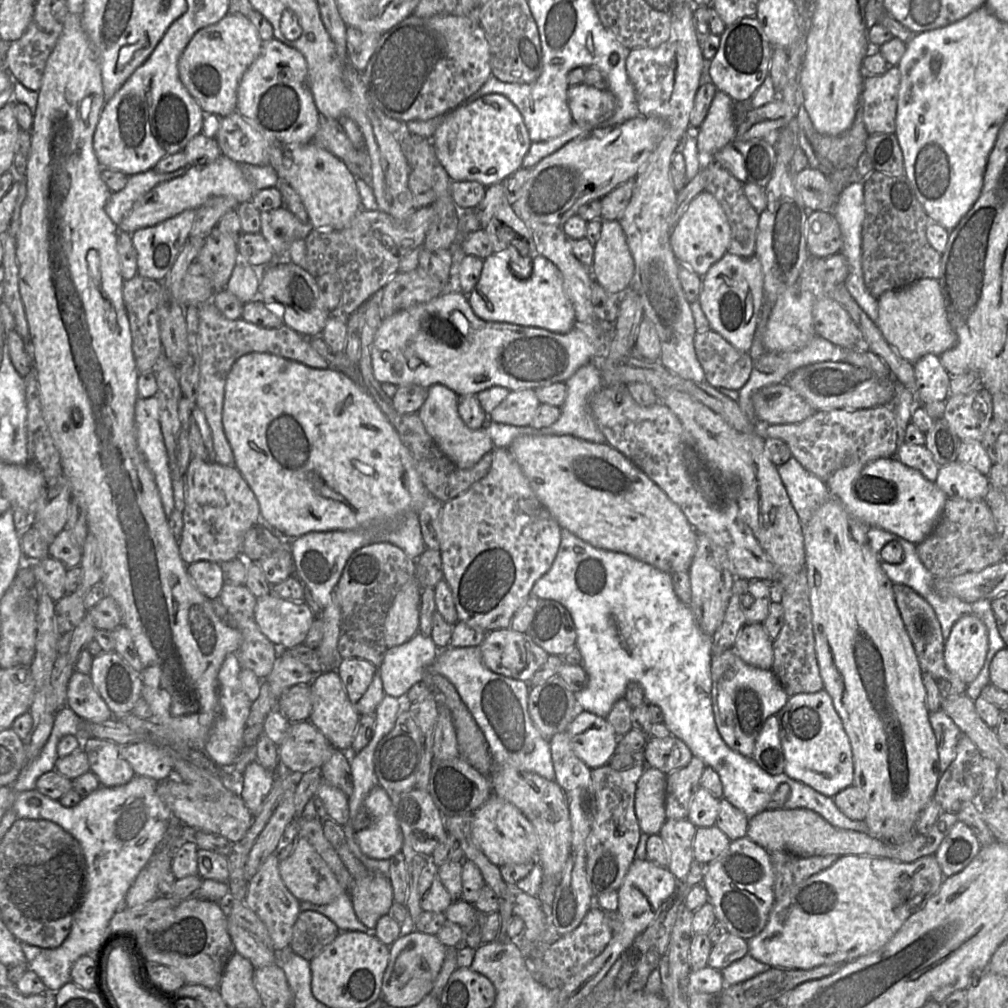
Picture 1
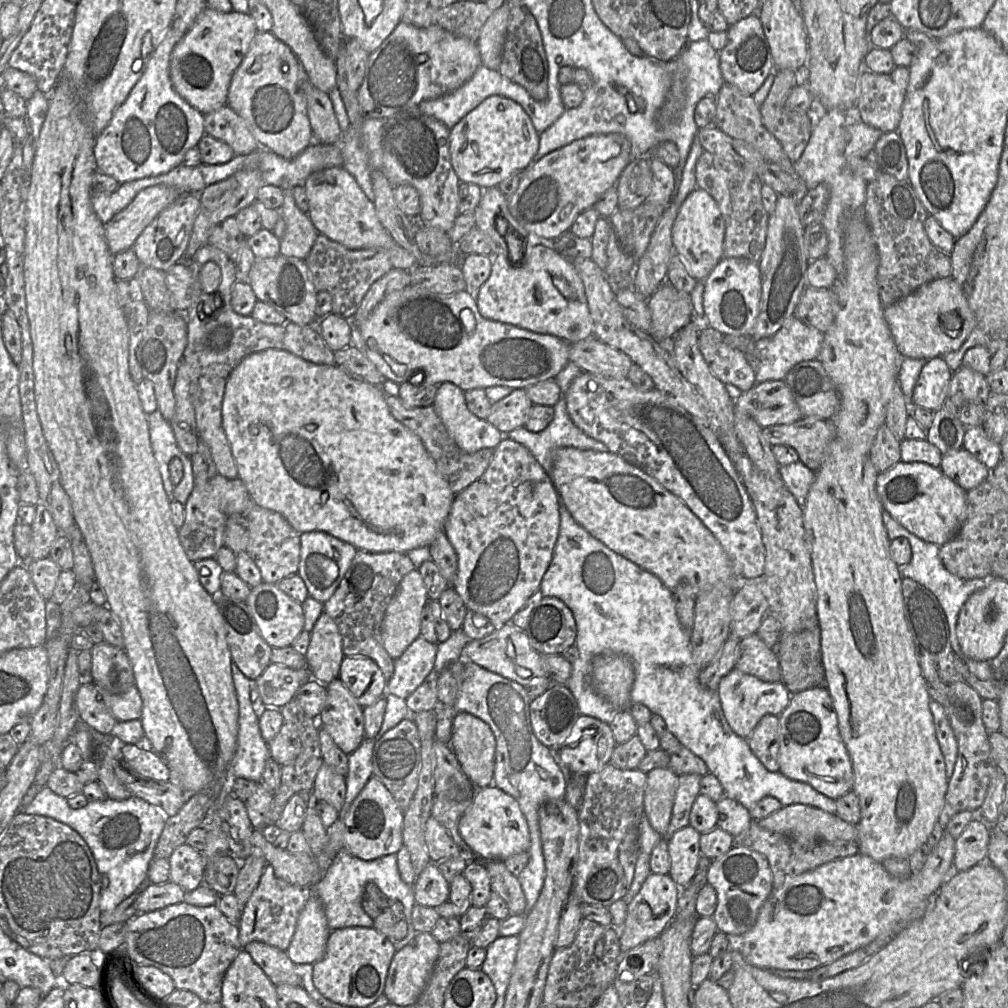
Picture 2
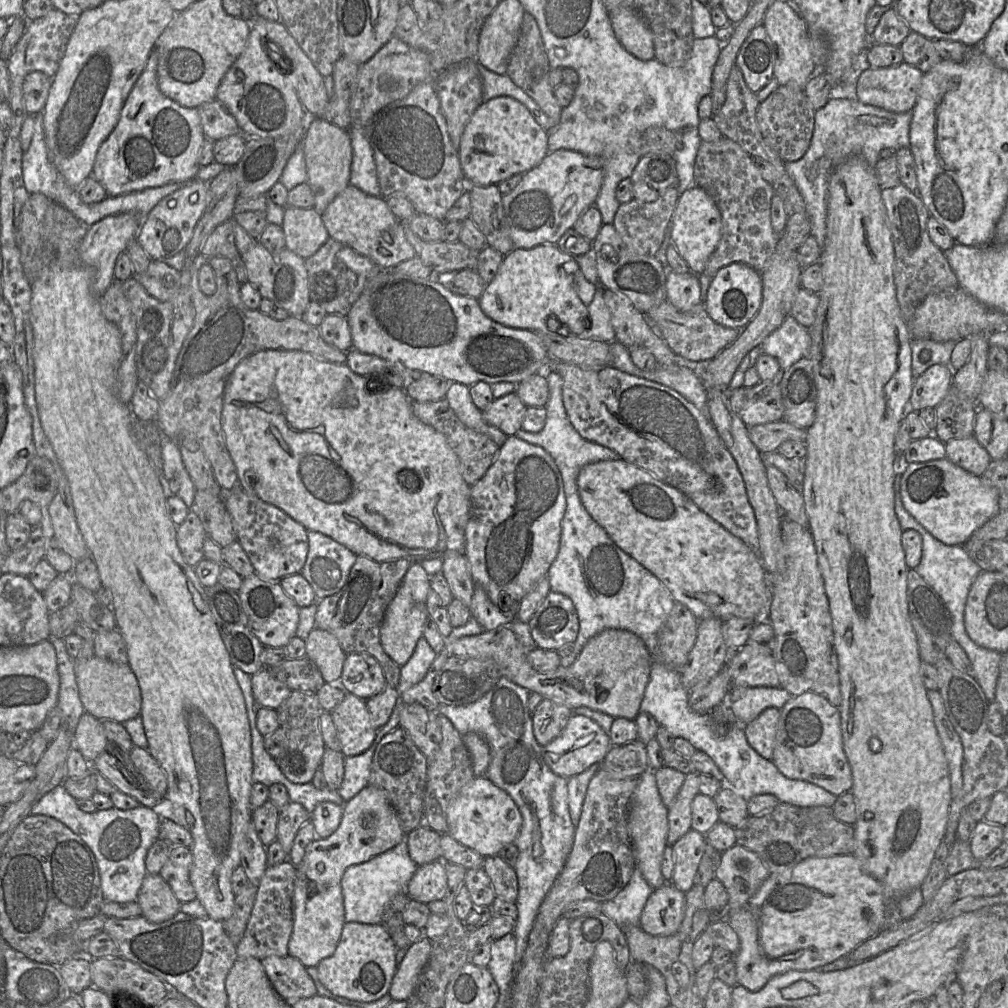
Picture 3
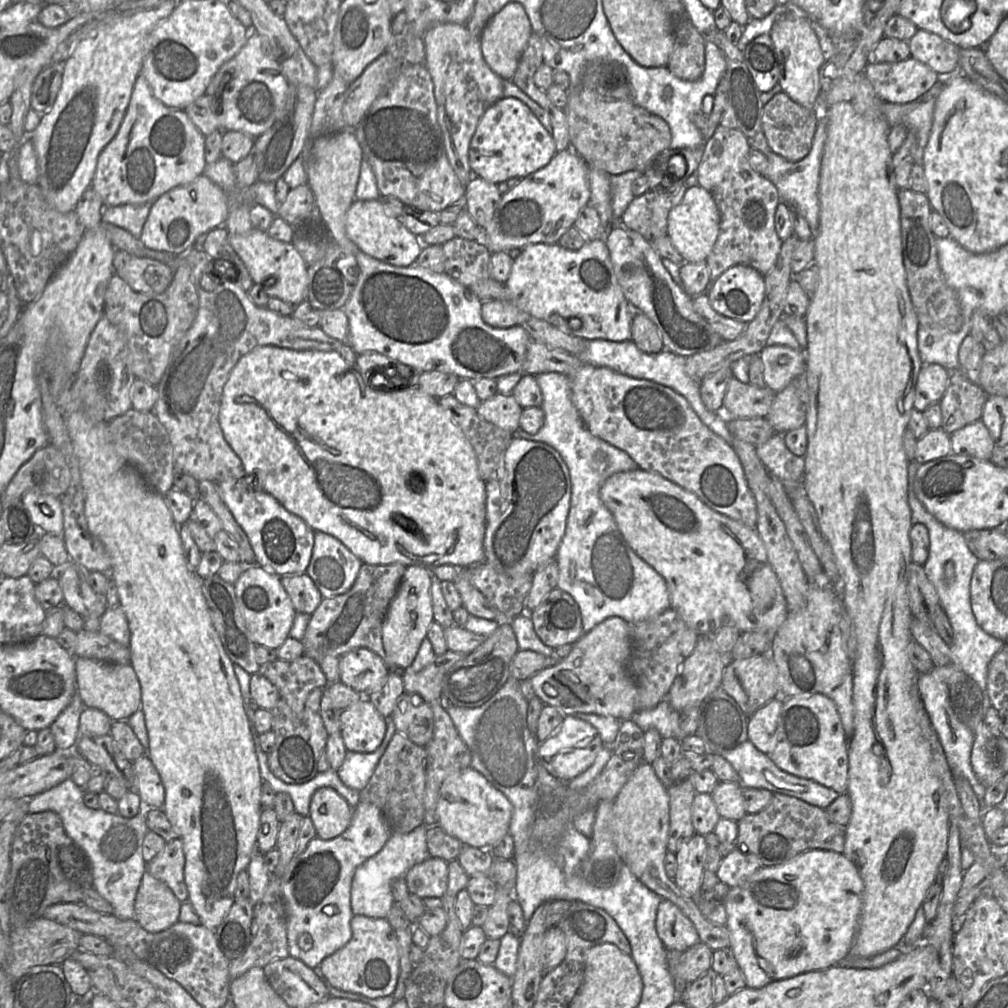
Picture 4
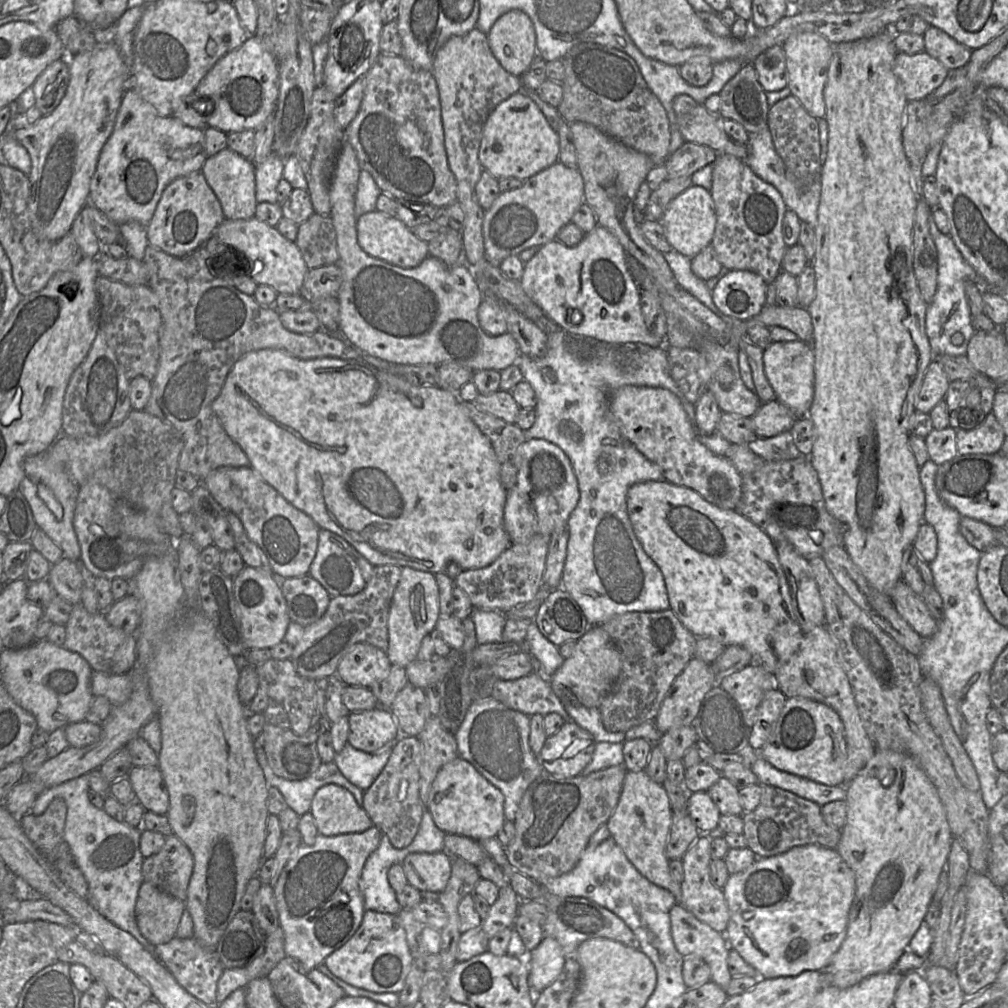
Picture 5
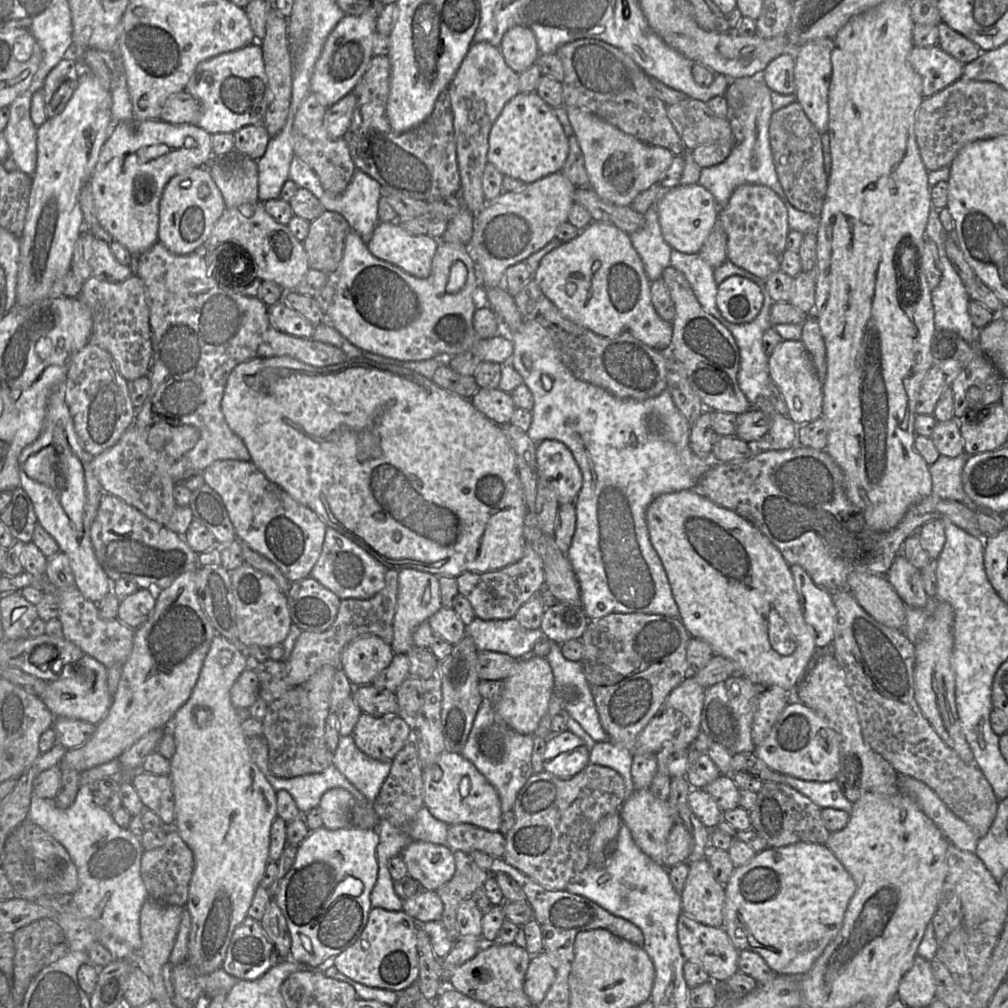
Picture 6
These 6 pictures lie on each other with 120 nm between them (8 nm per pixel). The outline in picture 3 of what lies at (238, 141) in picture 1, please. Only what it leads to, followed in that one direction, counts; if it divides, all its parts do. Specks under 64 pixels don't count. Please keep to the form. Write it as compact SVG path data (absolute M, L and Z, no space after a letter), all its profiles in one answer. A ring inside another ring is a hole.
M217 99L205 102L196 109L206 139L217 141L241 134L235 118Z

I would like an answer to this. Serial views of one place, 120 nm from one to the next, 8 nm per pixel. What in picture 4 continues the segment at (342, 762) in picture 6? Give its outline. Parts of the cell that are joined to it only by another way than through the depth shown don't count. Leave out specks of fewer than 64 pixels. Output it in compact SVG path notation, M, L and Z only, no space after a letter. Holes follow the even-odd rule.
M387 719L387 729L385 736L372 753L358 753L347 751L345 759L338 769L340 780L349 788L361 791L367 786L373 775L379 760L385 753L389 742L396 733L396 728L391 719Z

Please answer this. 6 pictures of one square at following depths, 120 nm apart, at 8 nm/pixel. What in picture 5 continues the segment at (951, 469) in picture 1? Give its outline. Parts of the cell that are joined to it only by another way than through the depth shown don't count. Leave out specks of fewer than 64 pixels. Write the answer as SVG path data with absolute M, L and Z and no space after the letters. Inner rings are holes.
M990 412L973 429L956 430L958 455L998 453L1005 437L1002 426Z

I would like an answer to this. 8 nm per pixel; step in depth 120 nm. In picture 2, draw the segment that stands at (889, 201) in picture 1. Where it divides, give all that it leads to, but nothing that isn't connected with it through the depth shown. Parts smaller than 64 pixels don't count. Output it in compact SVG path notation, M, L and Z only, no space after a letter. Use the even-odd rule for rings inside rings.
M881 171L867 186L865 218L879 253L878 288L882 305L888 307L915 292L922 285L940 278L951 277L949 254L936 247L924 228L929 212L921 203L909 181L901 181Z

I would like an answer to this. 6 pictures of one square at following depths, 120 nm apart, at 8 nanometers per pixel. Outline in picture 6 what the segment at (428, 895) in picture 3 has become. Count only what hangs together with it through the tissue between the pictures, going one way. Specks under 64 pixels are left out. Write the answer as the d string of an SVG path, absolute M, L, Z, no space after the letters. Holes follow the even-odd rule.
M415 841L401 852L401 857L408 875L418 881L423 890L437 891L455 874L453 852L447 845Z

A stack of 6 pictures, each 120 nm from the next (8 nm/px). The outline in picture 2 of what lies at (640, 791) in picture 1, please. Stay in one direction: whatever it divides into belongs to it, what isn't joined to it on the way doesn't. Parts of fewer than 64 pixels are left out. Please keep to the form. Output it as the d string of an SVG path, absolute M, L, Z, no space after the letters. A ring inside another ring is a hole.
M655 768L647 773L643 816L662 836L670 823L678 783L679 776L669 768Z

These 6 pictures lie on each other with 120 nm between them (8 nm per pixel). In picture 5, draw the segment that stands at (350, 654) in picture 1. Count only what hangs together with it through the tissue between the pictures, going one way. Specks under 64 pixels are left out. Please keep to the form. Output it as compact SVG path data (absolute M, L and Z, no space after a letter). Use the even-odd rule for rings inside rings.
M397 565L375 566L361 592L331 597L325 614L318 621L304 627L303 636L293 649L290 659L296 671L314 680L330 678L336 674L340 660L360 642L387 652L389 610L400 576L401 567Z

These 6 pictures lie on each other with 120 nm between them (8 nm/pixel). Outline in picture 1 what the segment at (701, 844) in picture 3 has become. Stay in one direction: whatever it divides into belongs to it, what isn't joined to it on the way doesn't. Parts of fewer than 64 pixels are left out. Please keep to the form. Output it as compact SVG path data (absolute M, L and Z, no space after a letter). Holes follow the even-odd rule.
M667 819L659 832L668 850L667 868L678 882L688 876L693 863L693 841L697 827L688 819Z

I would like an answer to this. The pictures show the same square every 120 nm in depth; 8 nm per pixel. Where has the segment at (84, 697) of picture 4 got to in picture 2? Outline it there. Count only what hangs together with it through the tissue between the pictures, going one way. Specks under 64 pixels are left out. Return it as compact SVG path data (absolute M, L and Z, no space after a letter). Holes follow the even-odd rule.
M135 684L119 695L110 694L102 689L99 689L99 693L117 721L141 719L142 699Z

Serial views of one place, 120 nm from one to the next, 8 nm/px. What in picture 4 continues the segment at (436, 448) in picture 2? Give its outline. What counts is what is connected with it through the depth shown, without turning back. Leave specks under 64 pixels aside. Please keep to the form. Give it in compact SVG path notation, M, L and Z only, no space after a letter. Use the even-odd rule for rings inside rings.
M452 394L438 399L461 429L476 454L479 476L488 481L500 466L514 435L482 419L477 408L460 403Z

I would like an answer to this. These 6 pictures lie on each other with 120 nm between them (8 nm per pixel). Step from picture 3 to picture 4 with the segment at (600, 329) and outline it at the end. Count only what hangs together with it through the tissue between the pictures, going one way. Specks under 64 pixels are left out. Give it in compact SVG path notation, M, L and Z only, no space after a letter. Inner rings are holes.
M604 238L586 241L584 246L576 251L567 250L561 247L559 243L527 245L514 259L505 285L509 292L507 300L482 301L482 319L494 328L507 329L521 325L521 314L528 314L545 321L548 320L550 315L559 314L570 326L566 326L568 335L588 341L594 339L614 342L631 340L632 319L638 311L631 307L622 292Z

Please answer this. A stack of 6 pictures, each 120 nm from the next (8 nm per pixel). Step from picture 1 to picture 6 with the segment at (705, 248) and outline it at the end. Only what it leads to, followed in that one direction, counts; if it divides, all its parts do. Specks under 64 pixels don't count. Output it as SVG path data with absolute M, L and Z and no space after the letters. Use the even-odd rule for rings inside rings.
M698 183L665 190L656 203L658 222L665 242L684 254L697 254L718 223L720 209L713 195Z

